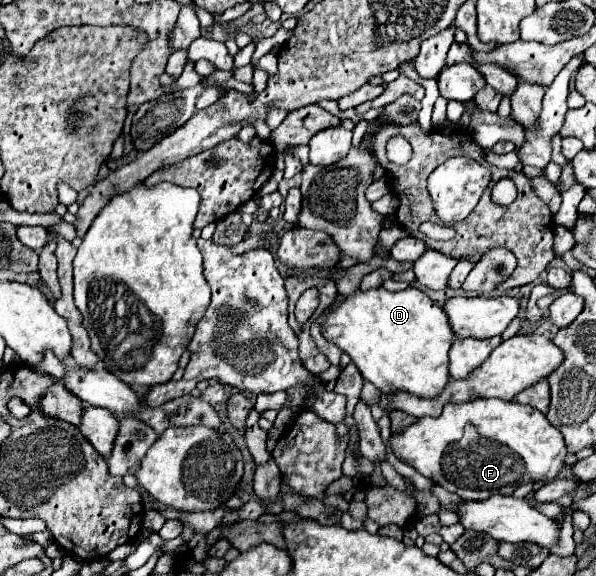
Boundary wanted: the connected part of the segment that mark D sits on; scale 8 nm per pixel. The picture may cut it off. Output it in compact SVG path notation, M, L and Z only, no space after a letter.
M409 286L401 292L387 292L385 288L375 288L347 296L345 302L327 318L323 324L323 336L337 344L343 352L351 356L365 380L373 382L383 394L407 392L417 398L437 398L449 382L449 350L455 340L449 318L439 304L435 304L425 292Z

